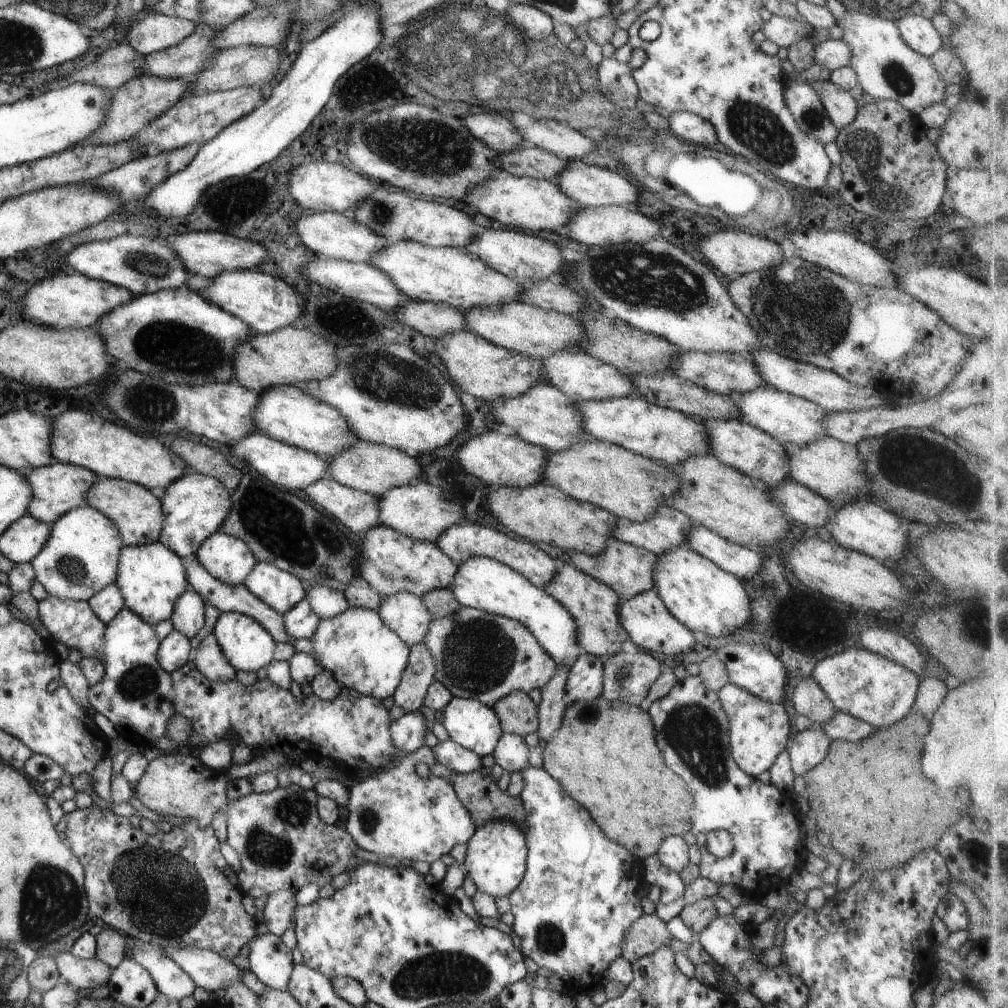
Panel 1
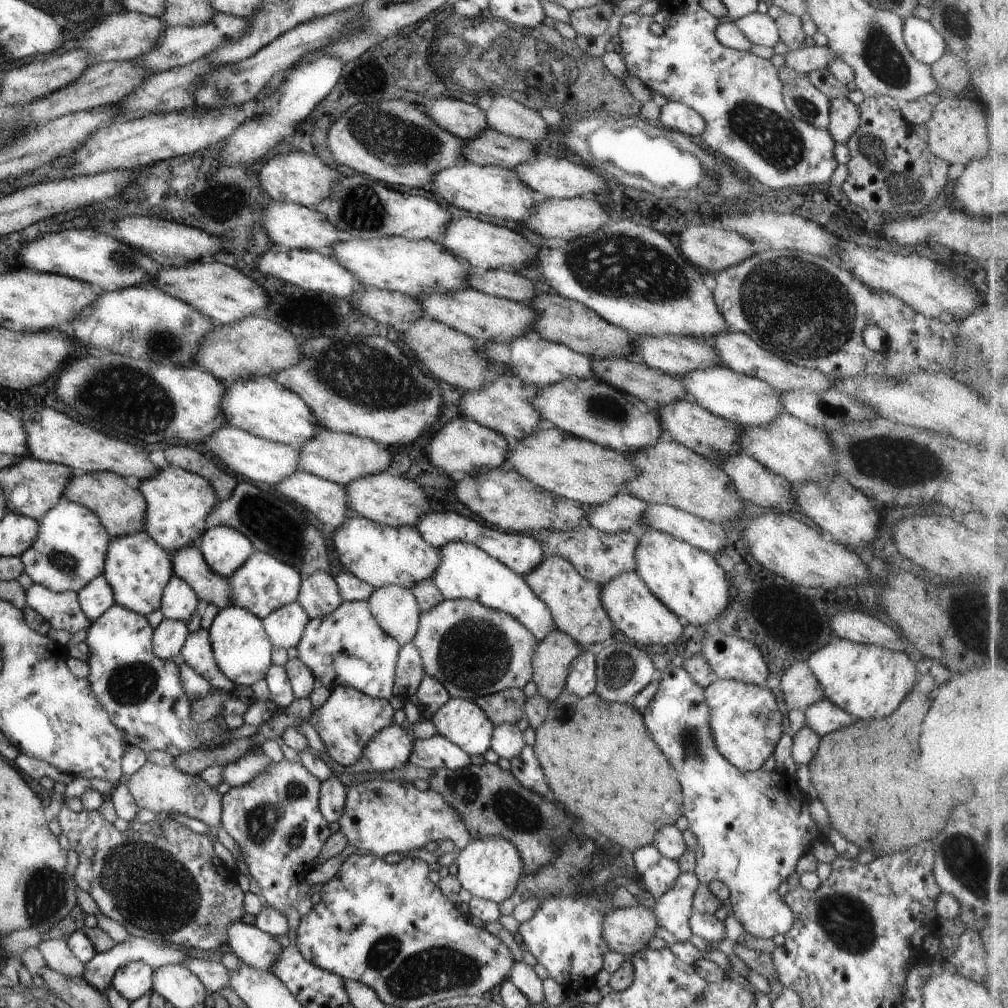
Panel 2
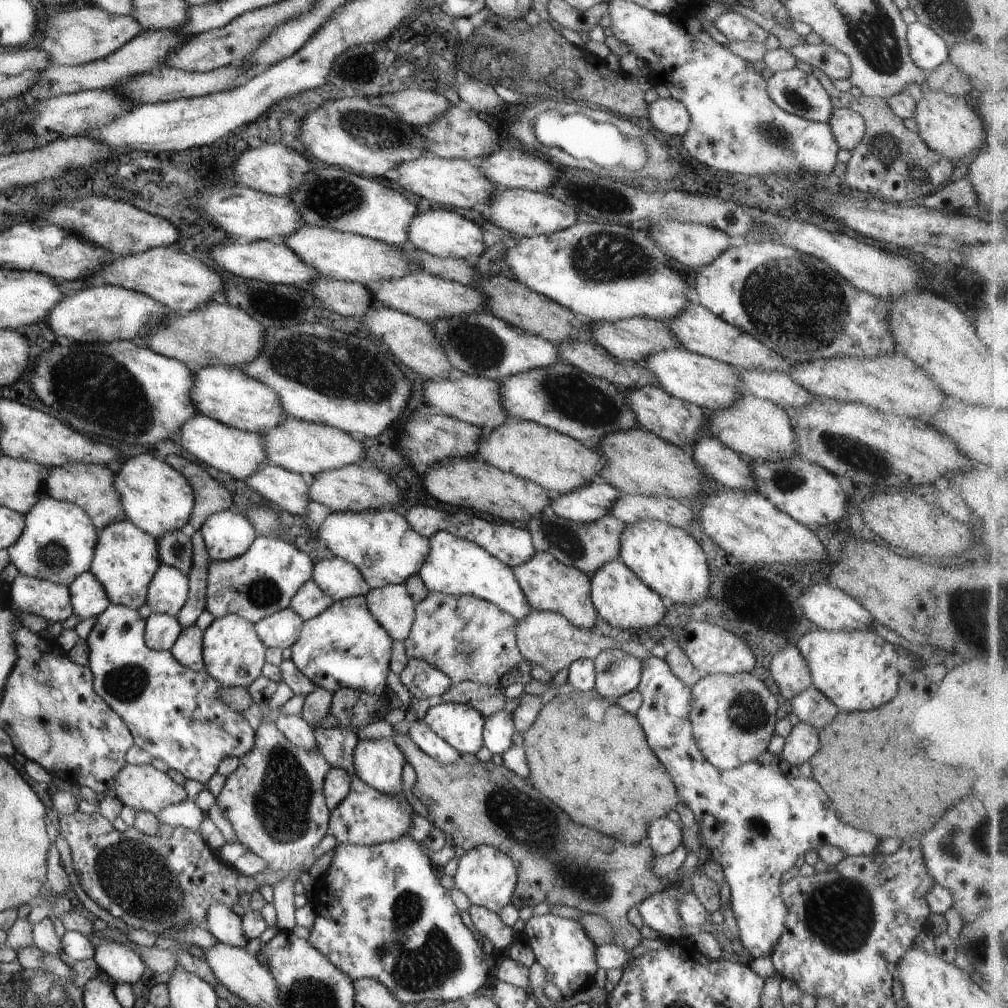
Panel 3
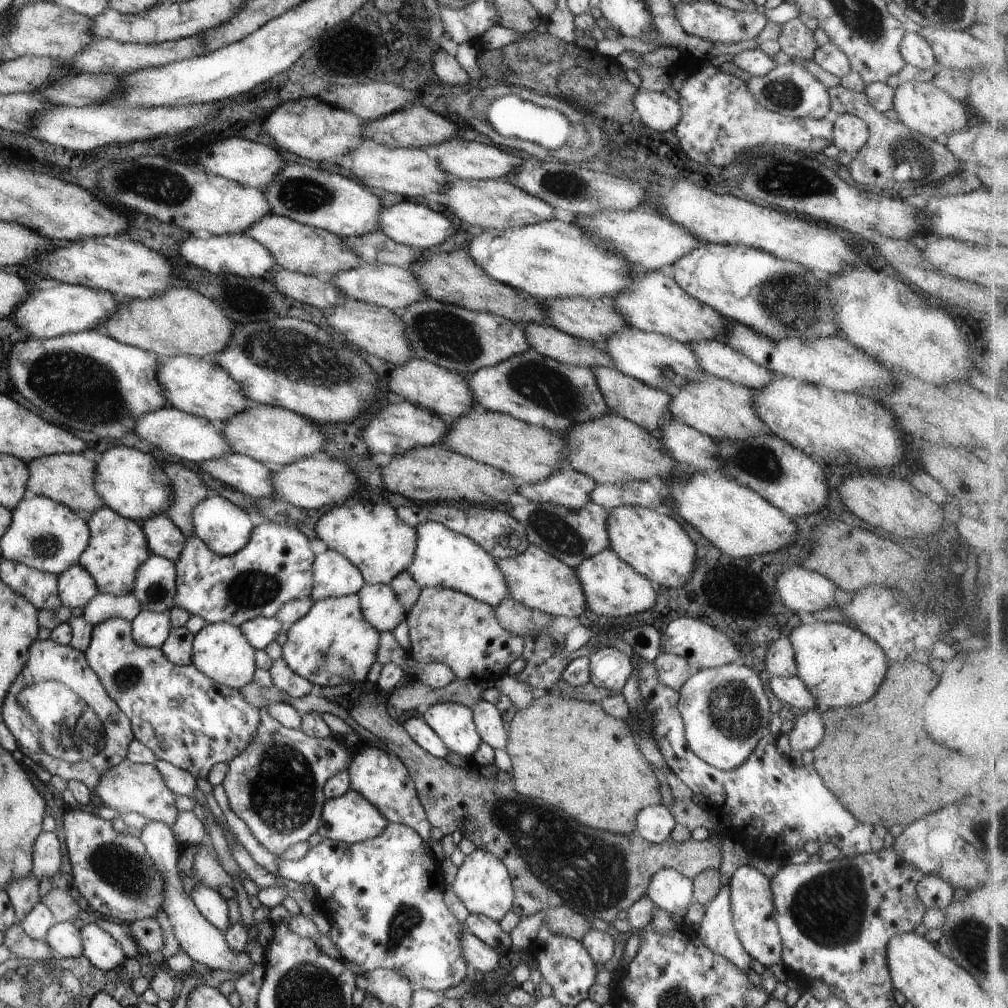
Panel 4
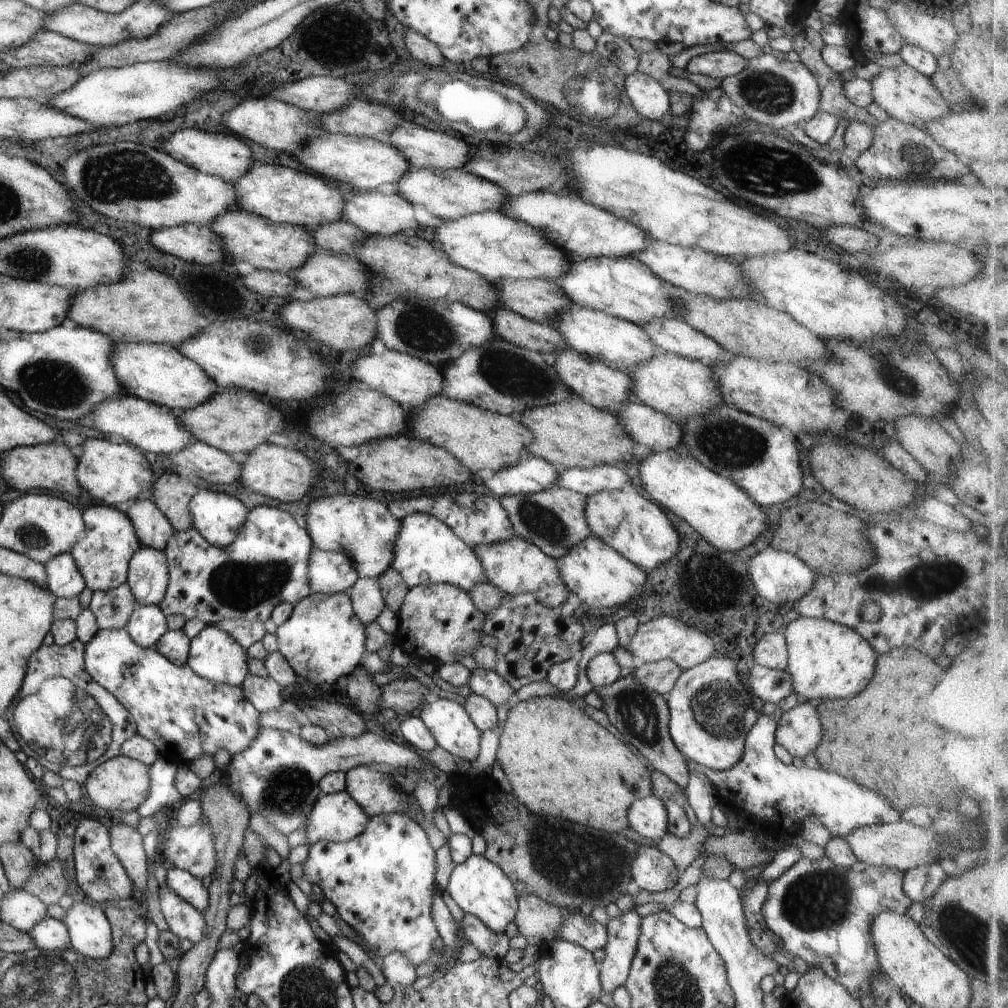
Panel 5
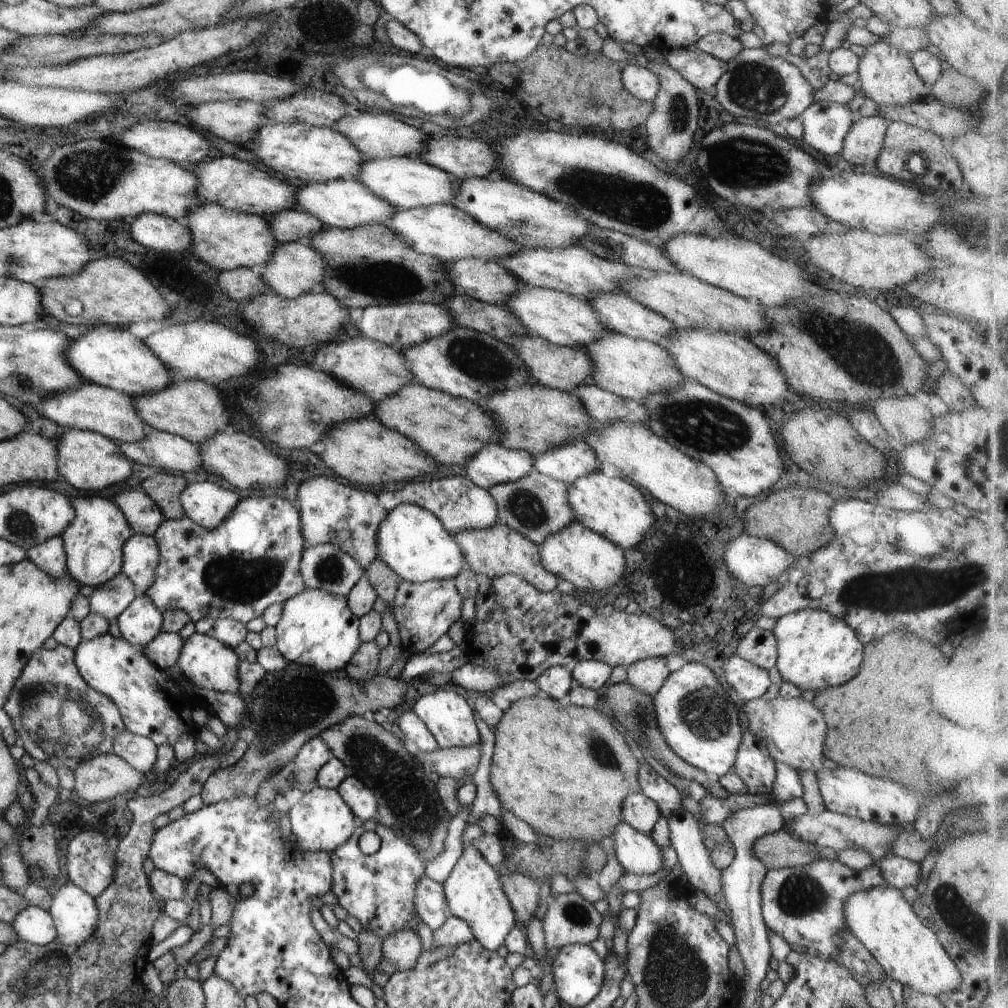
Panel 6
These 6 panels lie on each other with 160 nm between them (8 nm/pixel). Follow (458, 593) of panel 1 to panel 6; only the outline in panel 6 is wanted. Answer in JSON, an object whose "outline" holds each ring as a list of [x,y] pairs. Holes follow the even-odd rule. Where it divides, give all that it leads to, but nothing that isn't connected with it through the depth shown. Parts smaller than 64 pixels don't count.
{"outline":[[[401,503],[386,512],[376,532],[378,557],[401,579],[413,584],[454,579],[465,564],[462,550],[444,526],[416,504]]]}

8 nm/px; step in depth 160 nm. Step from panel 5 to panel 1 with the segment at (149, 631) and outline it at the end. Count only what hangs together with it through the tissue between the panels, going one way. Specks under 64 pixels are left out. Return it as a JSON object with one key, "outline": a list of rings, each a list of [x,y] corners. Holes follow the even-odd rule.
{"outline":[[[171,632],[164,640],[160,640],[159,659],[162,668],[172,674],[182,668],[190,660],[190,639],[181,632]]]}

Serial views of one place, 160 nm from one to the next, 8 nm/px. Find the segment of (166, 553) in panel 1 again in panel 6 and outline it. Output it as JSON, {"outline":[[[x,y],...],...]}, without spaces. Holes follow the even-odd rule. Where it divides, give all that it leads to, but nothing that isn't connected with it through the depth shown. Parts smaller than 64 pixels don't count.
{"outline":[[[89,494],[88,498],[76,496],[70,500],[73,501],[76,519],[60,536],[66,554],[66,568],[69,576],[77,579],[81,586],[101,587],[120,574],[124,566],[126,540],[134,534],[132,526],[117,504],[106,498]]]}

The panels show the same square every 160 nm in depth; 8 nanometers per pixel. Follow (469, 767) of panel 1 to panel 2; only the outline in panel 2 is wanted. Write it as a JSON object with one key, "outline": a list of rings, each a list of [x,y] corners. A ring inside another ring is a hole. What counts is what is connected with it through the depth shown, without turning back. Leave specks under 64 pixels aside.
{"outline":[[[442,735],[429,739],[416,739],[408,760],[414,766],[457,771],[472,764],[470,755]]]}

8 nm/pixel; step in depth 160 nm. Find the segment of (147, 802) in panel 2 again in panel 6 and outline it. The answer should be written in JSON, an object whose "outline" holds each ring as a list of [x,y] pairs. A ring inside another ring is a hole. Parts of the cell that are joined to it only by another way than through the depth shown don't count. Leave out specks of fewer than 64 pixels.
{"outline":[[[113,753],[87,757],[72,774],[75,780],[72,797],[92,806],[130,790],[136,791],[144,782],[144,773]]]}

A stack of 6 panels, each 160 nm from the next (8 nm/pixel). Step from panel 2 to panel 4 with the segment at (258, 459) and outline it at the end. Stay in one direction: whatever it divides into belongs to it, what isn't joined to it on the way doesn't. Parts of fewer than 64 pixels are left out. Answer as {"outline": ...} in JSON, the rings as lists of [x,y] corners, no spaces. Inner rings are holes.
{"outline":[[[170,406],[142,415],[141,419],[137,420],[136,434],[138,438],[134,439],[145,438],[156,448],[164,450],[166,454],[178,456],[180,460],[188,460],[194,464],[221,459],[232,452],[226,435],[223,433],[222,423],[213,423]]]}

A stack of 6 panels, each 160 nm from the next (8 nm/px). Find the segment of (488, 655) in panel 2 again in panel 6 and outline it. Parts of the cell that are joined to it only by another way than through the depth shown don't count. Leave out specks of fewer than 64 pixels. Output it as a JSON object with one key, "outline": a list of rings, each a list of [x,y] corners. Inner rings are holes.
{"outline":[[[453,579],[417,584],[401,581],[392,601],[391,611],[398,625],[401,650],[410,656],[422,655],[422,652],[430,650],[430,646],[445,636],[454,622],[461,621],[463,597],[458,593]]]}

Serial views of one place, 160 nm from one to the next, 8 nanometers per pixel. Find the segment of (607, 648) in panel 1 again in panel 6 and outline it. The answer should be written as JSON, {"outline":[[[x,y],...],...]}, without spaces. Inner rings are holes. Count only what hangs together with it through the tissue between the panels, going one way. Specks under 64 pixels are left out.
{"outline":[[[492,524],[490,528],[476,528],[460,530],[454,534],[465,563],[474,574],[486,576],[502,576],[502,574],[514,574],[526,580],[528,584],[536,586],[541,592],[557,590],[558,578],[556,574],[547,572],[541,564],[539,546],[516,533],[516,530],[500,524]]]}

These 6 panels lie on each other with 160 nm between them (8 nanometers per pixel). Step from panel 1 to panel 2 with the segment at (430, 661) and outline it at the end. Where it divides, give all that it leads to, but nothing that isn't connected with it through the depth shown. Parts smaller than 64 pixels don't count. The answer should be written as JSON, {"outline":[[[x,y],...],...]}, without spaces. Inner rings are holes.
{"outline":[[[412,642],[405,644],[399,652],[393,695],[400,696],[404,701],[415,701],[419,684],[424,677],[420,651]]]}

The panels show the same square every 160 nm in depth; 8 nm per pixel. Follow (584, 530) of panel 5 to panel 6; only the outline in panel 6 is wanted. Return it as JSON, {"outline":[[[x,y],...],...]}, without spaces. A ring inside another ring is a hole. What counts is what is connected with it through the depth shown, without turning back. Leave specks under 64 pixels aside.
{"outline":[[[534,469],[516,482],[496,484],[488,488],[487,492],[494,498],[498,508],[497,524],[516,530],[516,533],[522,534],[538,546],[546,540],[546,536],[566,528],[566,524],[575,520],[574,512],[568,504],[568,485]]]}

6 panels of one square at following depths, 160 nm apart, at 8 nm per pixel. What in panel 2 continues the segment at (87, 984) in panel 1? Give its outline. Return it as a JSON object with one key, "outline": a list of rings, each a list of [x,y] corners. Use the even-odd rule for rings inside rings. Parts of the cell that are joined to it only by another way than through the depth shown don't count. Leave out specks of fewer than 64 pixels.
{"outline":[[[60,938],[40,941],[37,947],[53,971],[71,977],[83,977],[85,963],[74,956],[66,941]]]}

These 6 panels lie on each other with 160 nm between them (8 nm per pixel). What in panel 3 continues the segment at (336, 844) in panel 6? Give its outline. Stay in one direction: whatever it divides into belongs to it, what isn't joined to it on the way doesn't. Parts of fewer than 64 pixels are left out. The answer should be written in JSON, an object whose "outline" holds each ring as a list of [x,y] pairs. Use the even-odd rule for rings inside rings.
{"outline":[[[351,774],[351,787],[342,802],[338,803],[329,813],[329,830],[342,845],[379,845],[388,841],[397,841],[400,837],[409,834],[413,817],[413,809],[408,798],[400,798],[398,795],[391,795],[384,791],[379,791],[358,776]]]}

